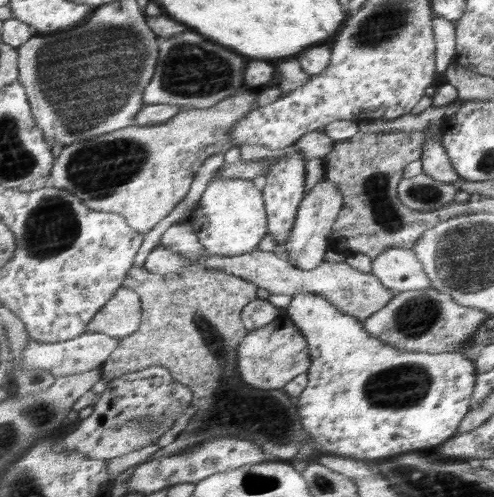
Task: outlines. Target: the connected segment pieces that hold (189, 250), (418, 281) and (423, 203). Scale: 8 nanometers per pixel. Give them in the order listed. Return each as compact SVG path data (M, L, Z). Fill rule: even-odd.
M176 224L170 226L160 238L160 246L169 248L180 256L208 256L208 249L201 243L197 231L189 225Z
M393 248L385 250L371 260L370 272L380 280L384 287L398 293L406 290L426 290L432 286L432 280L425 273L425 268L416 252L408 248Z
M426 173L403 177L397 186L398 199L408 206L408 208L428 212L428 210L438 210L452 203L458 192L461 192L461 183L450 184L440 182L430 178Z

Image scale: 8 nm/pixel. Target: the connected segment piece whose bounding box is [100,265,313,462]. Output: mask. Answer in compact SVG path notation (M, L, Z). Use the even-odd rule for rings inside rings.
M190 265L182 267L176 273L154 273L144 267L130 268L125 278L124 288L132 289L141 298L141 310L143 320L141 328L129 337L122 338L116 352L106 360L102 369L102 379L110 382L122 374L144 370L145 368L160 365L168 368L176 381L188 386L193 393L191 405L196 407L196 412L187 426L177 436L174 442L160 448L154 454L154 458L162 458L170 454L185 452L186 449L200 445L210 436L218 434L254 434L254 442L262 442L262 446L268 446L274 442L276 446L284 446L280 450L280 458L291 462L292 456L297 454L304 443L312 443L312 436L306 432L297 410L296 397L283 392L282 389L262 391L255 390L242 382L238 371L239 348L242 340L245 340L249 332L241 318L241 313L249 302L258 299L258 285L246 281L240 276L228 274L220 269L208 269L204 265Z

